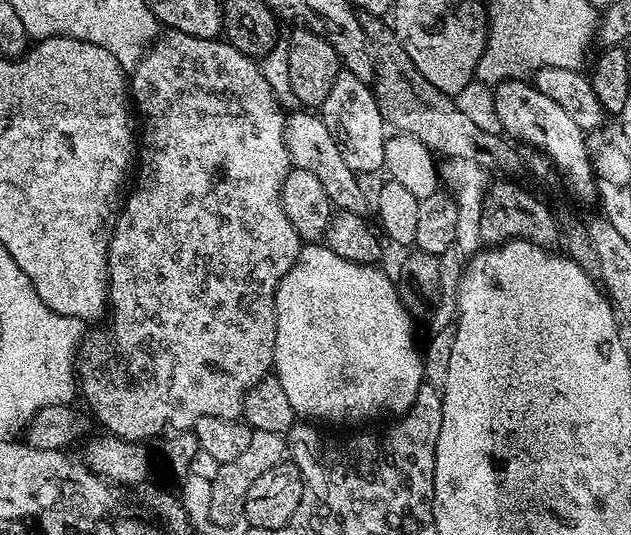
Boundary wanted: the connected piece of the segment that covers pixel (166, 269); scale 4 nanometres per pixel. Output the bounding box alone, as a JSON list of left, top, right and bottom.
[78,31,302,441]

